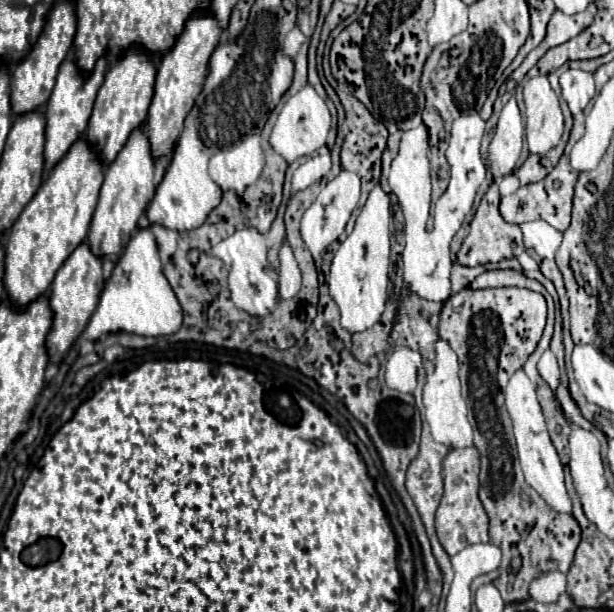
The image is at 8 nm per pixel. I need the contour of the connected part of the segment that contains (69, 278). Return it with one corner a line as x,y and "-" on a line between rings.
81,242
73,254
63,262
63,266
57,270
55,274
55,280
51,282
49,286
49,302
51,302
51,310
55,312
53,316
53,328
47,336
47,350
49,350
49,356
51,356
51,362
59,362
61,356
67,352
67,348
71,348
71,344
75,342
75,338
85,330
97,302
99,302
99,294
101,294
101,286
103,286
103,258
93,254
89,244
87,242

